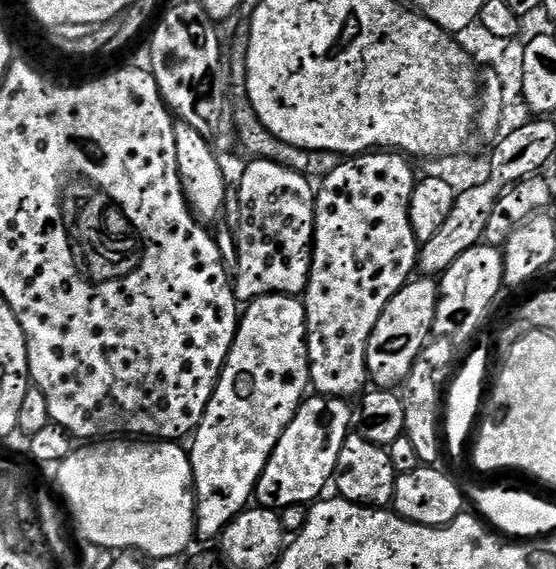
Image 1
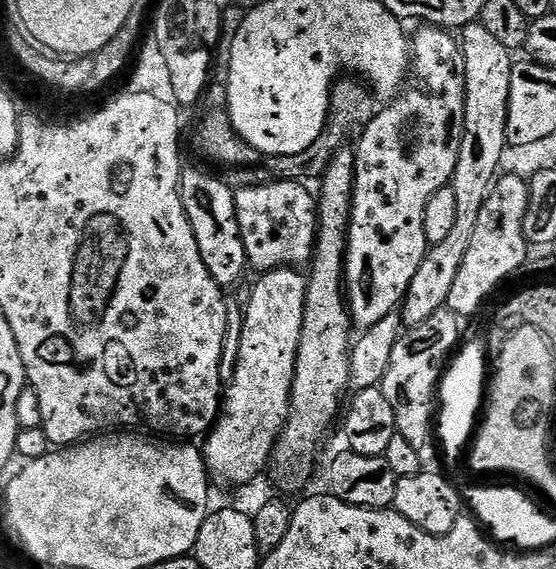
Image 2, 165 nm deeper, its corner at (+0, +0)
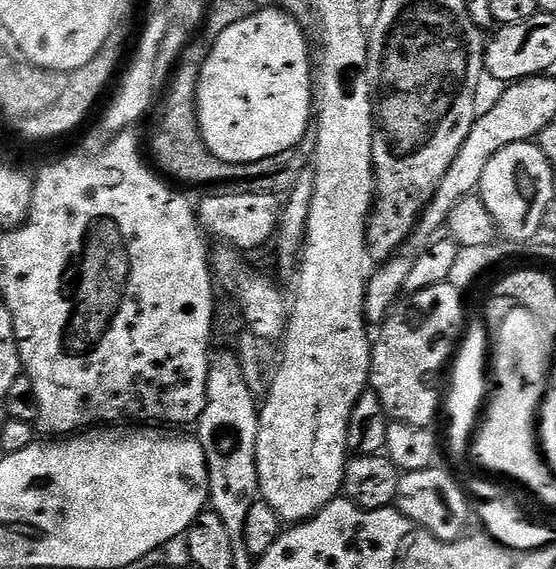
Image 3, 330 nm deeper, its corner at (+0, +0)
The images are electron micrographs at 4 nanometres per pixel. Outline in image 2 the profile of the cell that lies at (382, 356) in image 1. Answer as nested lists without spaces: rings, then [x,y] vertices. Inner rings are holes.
[[[480,21],[467,24],[461,29],[460,41],[466,62],[464,133],[462,146],[458,150],[458,166],[454,166],[450,185],[458,201],[458,219],[444,241],[429,247],[422,266],[418,266],[418,274],[414,274],[410,282],[408,293],[402,301],[402,320],[408,326],[426,322],[430,314],[447,305],[450,289],[453,288],[454,278],[458,274],[458,266],[462,266],[462,258],[466,250],[470,250],[470,238],[474,238],[478,214],[482,214],[488,191],[498,179],[500,163],[504,160],[504,148],[509,147],[508,103],[513,53]]]

